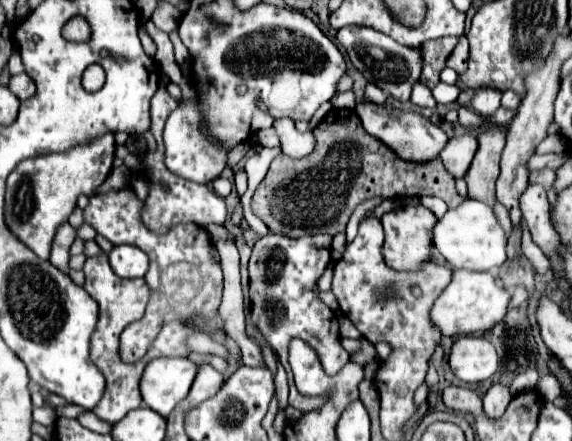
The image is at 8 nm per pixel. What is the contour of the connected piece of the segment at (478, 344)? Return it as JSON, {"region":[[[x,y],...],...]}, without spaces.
{"region":[[[458,337],[450,349],[448,363],[452,373],[464,383],[480,383],[498,369],[498,353],[484,337]]]}

